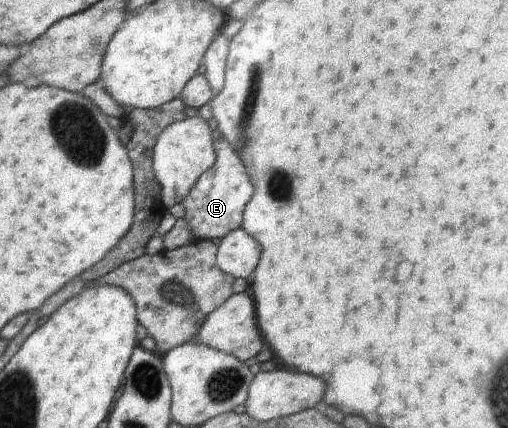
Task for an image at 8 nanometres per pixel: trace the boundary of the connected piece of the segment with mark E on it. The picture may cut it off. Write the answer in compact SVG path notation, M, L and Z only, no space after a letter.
M218 129L211 133L216 155L215 163L198 177L182 202L185 208L183 219L191 228L196 240L223 239L231 230L240 227L245 206L254 194L245 164L242 164L237 152Z

